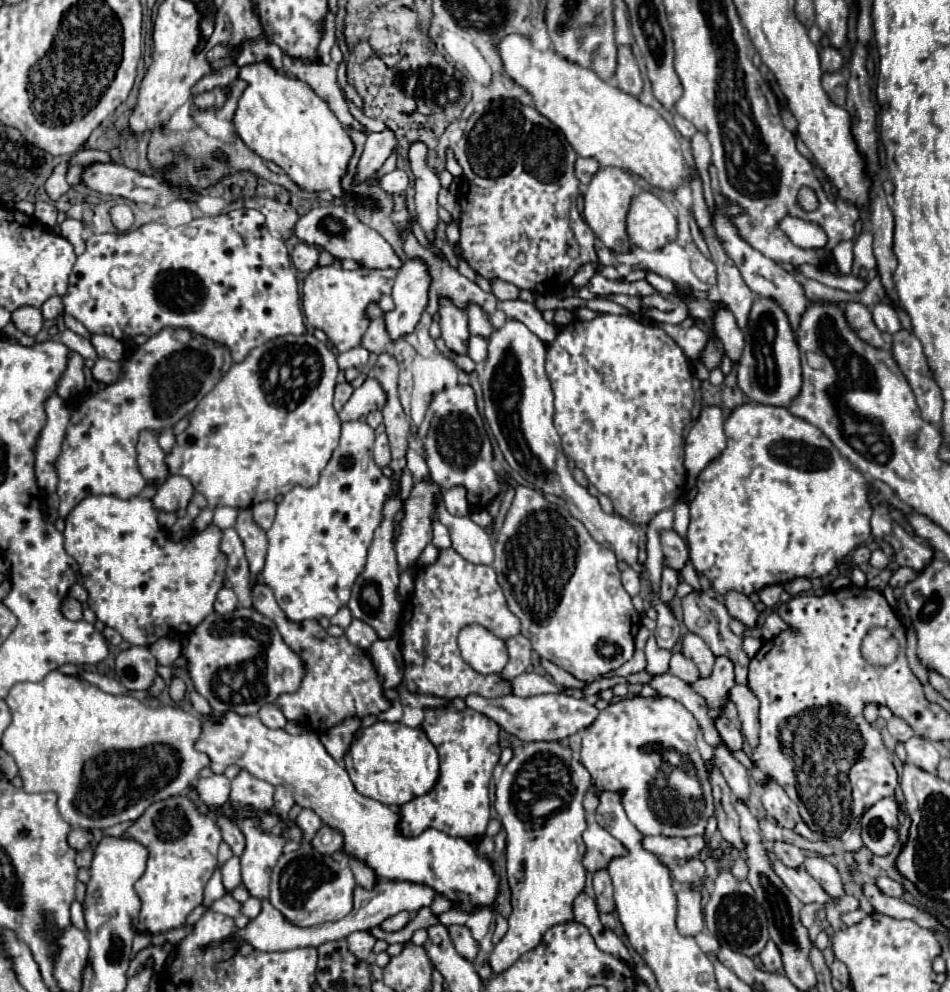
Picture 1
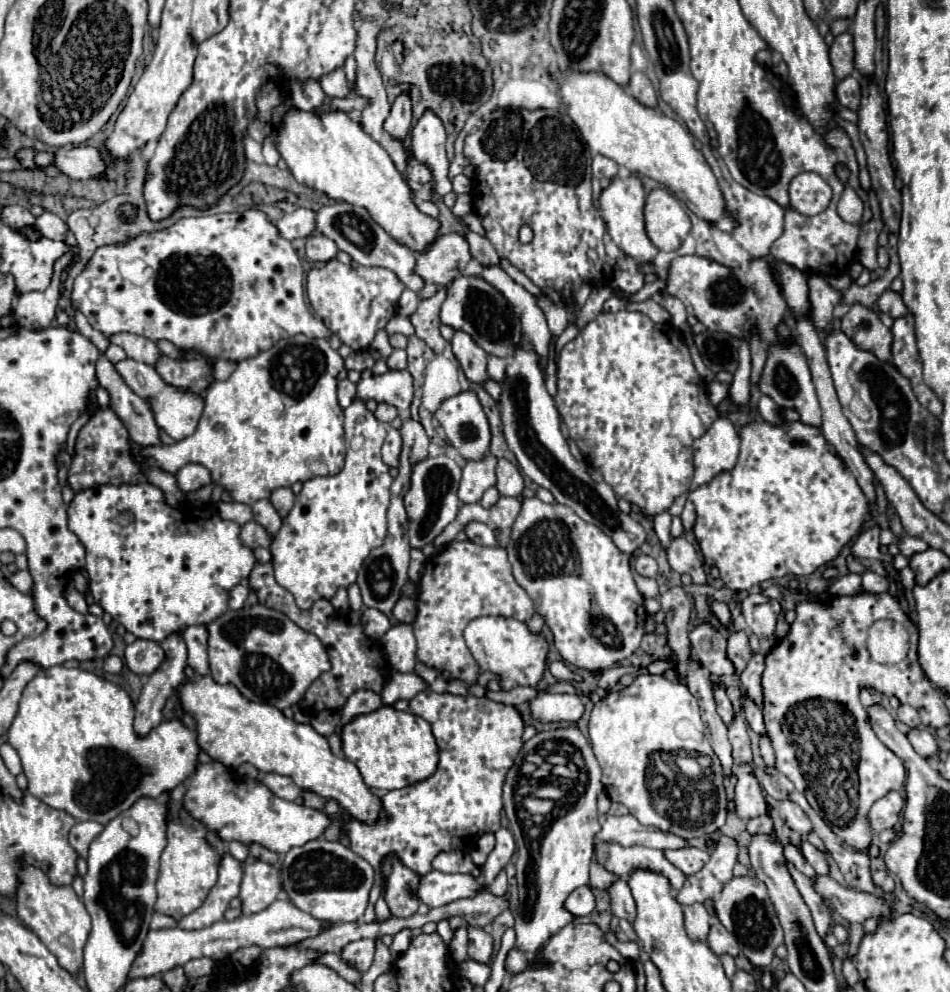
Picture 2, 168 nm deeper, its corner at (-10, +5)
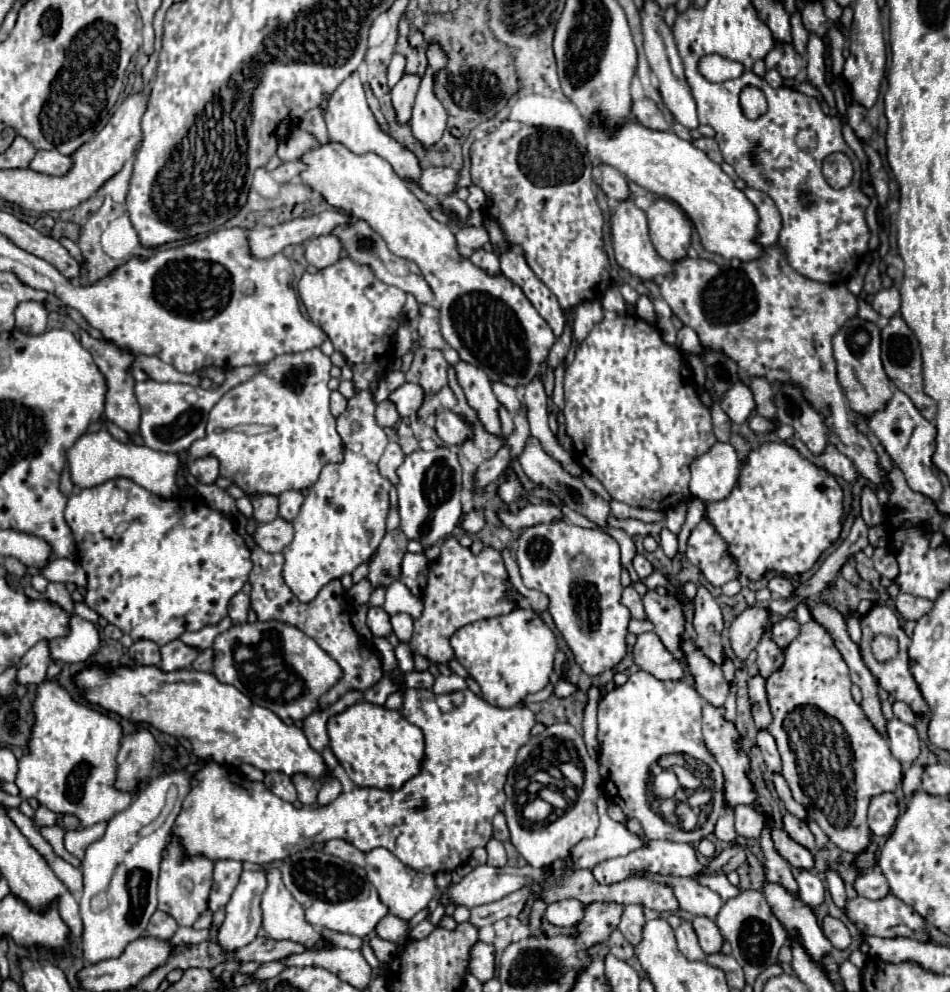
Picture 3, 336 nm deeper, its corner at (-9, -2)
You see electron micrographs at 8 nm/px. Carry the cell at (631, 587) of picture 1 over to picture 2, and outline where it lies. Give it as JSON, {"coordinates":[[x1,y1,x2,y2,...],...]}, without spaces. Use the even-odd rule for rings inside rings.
{"coordinates":[[639,555,635,561,635,571,643,577,655,577,657,575,657,563,649,555]]}

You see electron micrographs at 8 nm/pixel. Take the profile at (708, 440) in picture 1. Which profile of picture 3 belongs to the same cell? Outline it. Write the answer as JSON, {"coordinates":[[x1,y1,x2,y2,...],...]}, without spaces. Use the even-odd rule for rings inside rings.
{"coordinates":[[716,442,706,454,690,464,690,492,694,498,716,502,724,500,740,474,740,460,730,442]]}

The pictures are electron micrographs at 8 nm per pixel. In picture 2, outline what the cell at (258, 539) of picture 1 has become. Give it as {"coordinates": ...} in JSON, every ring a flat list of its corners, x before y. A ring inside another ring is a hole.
{"coordinates":[[261,499,261,501,253,503,253,519,257,523,261,523,263,527,267,527,267,531,271,535,275,535,279,531,281,523,283,523,281,517,279,517,279,513,275,511,275,507,271,505,269,499]]}

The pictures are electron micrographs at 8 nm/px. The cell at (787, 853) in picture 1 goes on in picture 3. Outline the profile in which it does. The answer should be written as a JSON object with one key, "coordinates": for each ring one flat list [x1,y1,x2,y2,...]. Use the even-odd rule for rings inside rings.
{"coordinates":[[800,870,796,874,796,882,798,882,798,888,800,888,800,900,806,902,808,906,820,906,824,902,824,882,808,872,808,870]]}

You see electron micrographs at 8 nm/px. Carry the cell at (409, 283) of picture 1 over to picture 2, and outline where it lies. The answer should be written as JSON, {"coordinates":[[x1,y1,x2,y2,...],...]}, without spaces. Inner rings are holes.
{"coordinates":[[461,233,439,237,423,255,417,257,417,275,423,277,425,287,421,297,433,295,439,287,447,287,451,279,461,275,471,261,469,243]]}

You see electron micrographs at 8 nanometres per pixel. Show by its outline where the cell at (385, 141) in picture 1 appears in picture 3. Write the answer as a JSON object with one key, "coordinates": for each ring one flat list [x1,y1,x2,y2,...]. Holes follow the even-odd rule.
{"coordinates":[[404,74,402,80,392,88,392,106,396,110,396,122,400,126,410,122,410,110,414,106,414,98,420,86,420,78,414,74]]}

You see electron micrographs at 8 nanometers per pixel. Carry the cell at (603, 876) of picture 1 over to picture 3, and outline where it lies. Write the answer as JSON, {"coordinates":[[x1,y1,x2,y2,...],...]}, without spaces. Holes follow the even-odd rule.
{"coordinates":[[628,904,624,906,624,914,622,920,618,924,618,930,626,936,626,940,636,946,642,940,642,924,644,924,644,914,640,912,638,904]]}

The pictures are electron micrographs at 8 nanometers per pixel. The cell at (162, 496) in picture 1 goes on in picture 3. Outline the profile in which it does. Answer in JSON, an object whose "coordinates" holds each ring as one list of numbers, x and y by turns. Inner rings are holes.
{"coordinates":[[200,458,188,464,188,472,204,484,212,484,218,478,218,460,216,458]]}

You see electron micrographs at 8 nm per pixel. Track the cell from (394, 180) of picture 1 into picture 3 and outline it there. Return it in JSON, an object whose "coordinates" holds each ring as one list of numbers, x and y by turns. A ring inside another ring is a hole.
{"coordinates":[[426,168,420,174,418,186,426,190,432,196,446,196,454,190,454,184,458,180,458,170,452,168]]}

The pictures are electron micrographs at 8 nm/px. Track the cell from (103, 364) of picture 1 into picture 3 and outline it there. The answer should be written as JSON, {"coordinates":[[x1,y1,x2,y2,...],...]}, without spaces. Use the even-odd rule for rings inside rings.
{"coordinates":[[242,366,236,372,228,372,226,382,222,386,214,388,214,390,204,390,200,386,190,386,190,384,156,382,156,380,136,382,134,392,136,392,138,404,142,408,140,432,142,432,142,438,144,438,146,446,152,448,152,450,158,450,158,452,172,452,172,454,188,450,194,440,198,440,198,438,202,438,206,434,204,430,206,430,208,412,222,398,222,394,228,388,232,388,232,386,236,386,240,382,246,382,258,370,260,370,260,366],[192,392,194,392,194,408,192,408,192,398,190,398]]}

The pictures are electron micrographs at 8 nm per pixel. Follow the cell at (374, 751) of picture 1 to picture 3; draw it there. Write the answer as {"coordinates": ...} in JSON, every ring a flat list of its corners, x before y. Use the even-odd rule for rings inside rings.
{"coordinates":[[356,702,348,710,328,720,330,748,352,782,360,788,398,790,420,770,424,758,424,734,398,710]]}

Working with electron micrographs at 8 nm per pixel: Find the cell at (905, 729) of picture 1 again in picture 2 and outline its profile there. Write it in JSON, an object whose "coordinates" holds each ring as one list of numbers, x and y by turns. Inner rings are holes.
{"coordinates":[[899,705,899,709,897,709,897,719,903,721,905,725,909,725,909,727,919,727,919,725,921,725,919,713,917,713,913,707,909,707,909,705]]}

